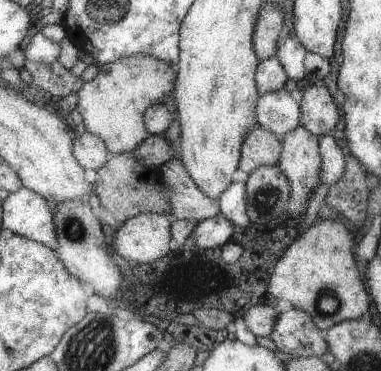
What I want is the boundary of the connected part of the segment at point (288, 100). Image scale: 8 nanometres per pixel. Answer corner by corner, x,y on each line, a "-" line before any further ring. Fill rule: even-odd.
287,90
265,93
257,104
258,124
274,132
282,143
288,132
302,125
301,105

